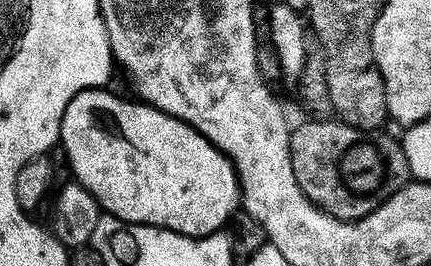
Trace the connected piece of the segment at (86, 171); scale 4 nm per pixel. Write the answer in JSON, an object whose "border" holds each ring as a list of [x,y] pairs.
{"border":[[[97,88],[95,90],[83,90],[66,104],[66,112],[60,121],[59,145],[64,146],[68,153],[68,162],[72,165],[71,176],[96,198],[101,211],[107,212],[111,217],[125,224],[143,224],[146,226],[158,226],[162,230],[173,230],[179,234],[188,234],[192,238],[203,238],[205,234],[214,234],[221,229],[220,226],[235,210],[238,210],[238,183],[236,181],[236,170],[232,167],[232,161],[219,150],[206,136],[202,136],[192,126],[178,121],[174,116],[164,114],[160,110],[145,104],[143,101],[127,102],[116,94],[111,94],[111,89]]]}

